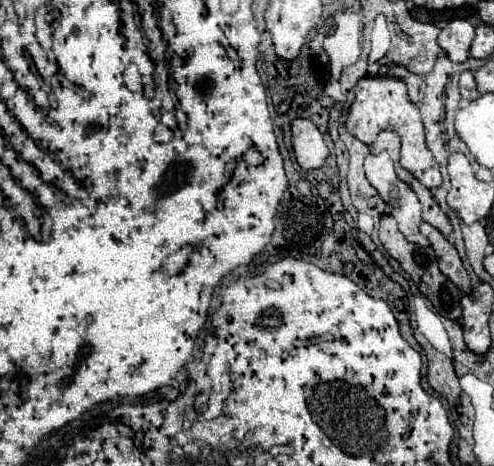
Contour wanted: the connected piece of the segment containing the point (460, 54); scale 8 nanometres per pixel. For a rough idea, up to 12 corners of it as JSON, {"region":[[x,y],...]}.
{"region":[[454,19],[438,45],[454,63],[470,57],[474,27]]}

